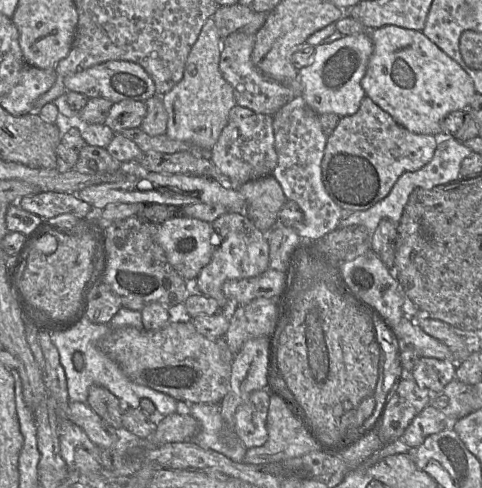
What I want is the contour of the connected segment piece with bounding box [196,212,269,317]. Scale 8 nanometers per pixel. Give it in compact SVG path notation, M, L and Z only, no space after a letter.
M226 212L211 225L217 232L217 246L208 264L196 277L197 288L203 295L214 298L220 310L227 310L231 317L235 309L232 309L222 291L223 283L254 277L266 271L269 268L269 245L264 232L257 229L245 213Z

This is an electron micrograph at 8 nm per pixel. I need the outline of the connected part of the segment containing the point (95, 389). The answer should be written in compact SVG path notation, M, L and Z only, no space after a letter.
M92 385L89 388L87 404L112 428L120 430L123 427L120 401L106 388Z

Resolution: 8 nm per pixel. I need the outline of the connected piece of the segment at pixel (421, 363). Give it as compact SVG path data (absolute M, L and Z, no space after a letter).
M420 357L409 376L420 388L437 393L455 379L456 366L455 361Z

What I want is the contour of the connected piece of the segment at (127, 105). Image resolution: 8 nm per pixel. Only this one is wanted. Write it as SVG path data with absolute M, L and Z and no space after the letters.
M123 100L114 103L105 120L105 125L115 133L124 129L138 128L146 116L146 104L142 101Z

